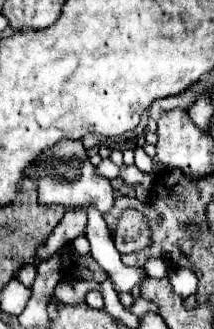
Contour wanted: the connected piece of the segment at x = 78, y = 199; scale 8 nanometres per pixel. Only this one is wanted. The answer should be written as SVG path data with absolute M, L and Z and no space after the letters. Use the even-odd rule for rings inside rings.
M59 142L59 146L53 146L43 154L43 162L35 164L31 168L31 176L39 180L39 200L43 204L63 204L67 208L85 208L87 202L91 202L97 210L107 212L115 204L113 188L107 178L99 176L95 166L89 162L87 150L81 142Z

